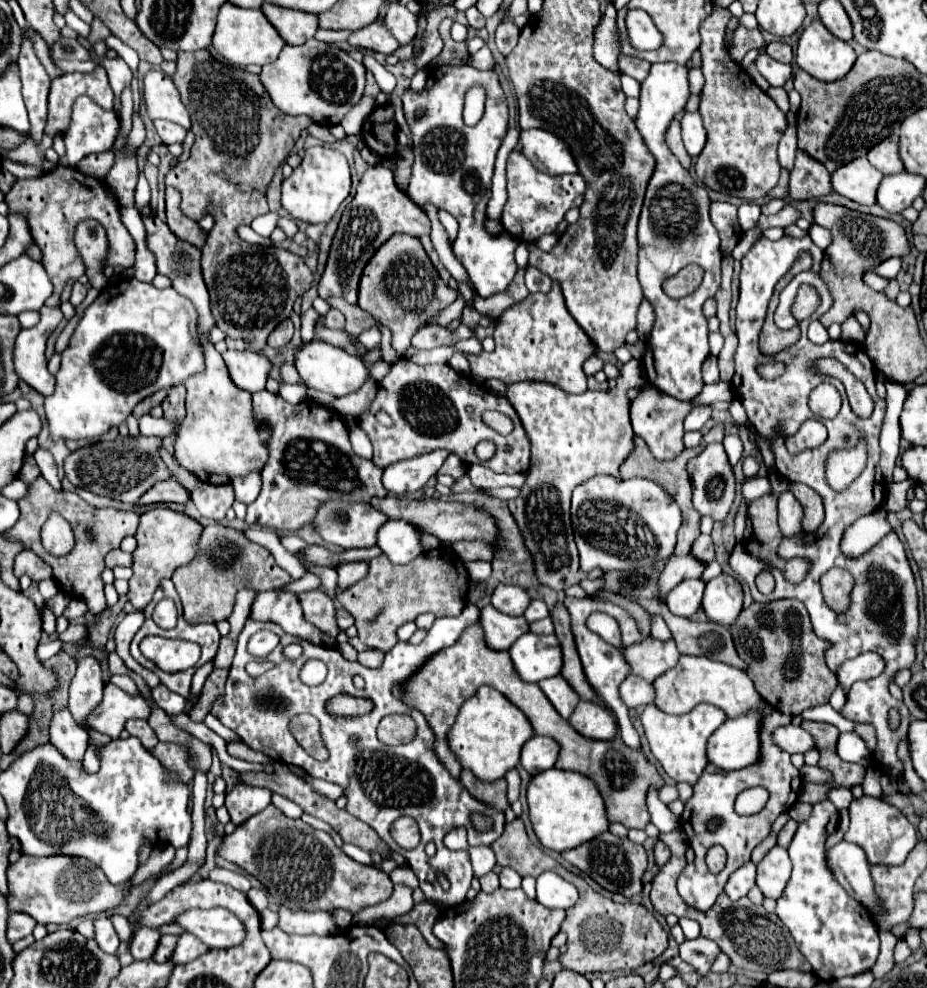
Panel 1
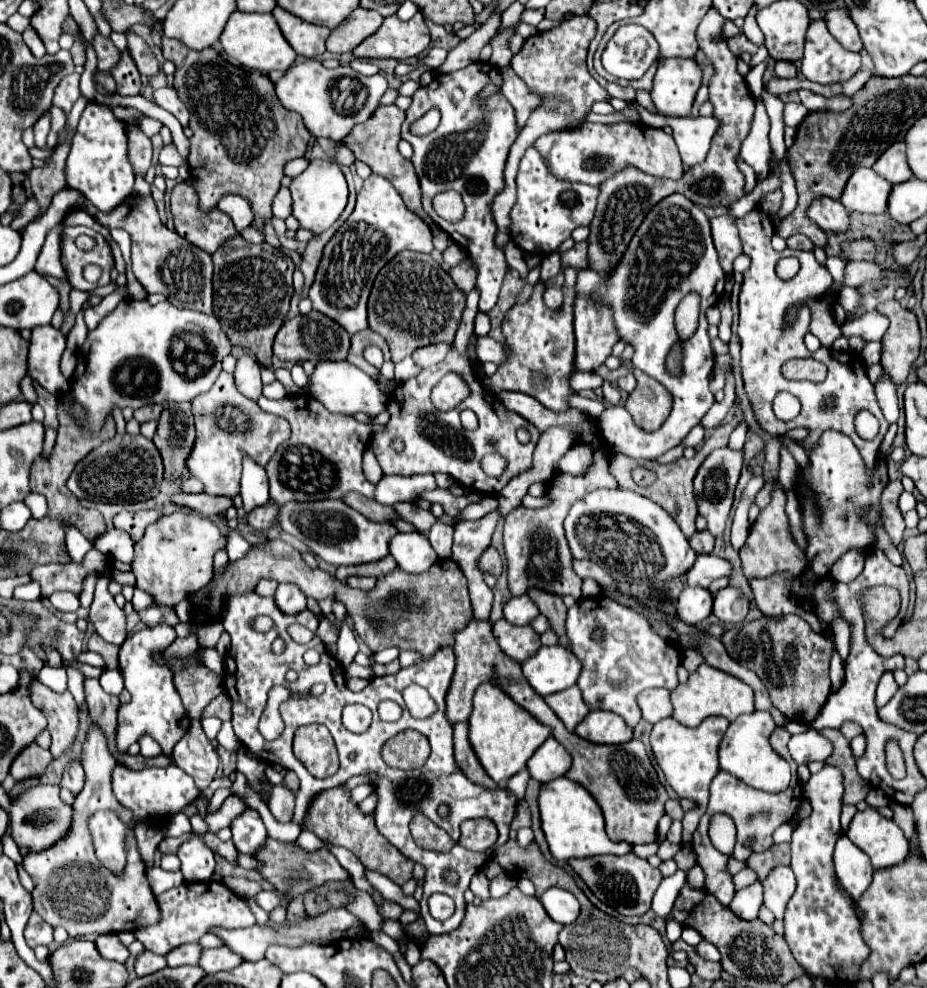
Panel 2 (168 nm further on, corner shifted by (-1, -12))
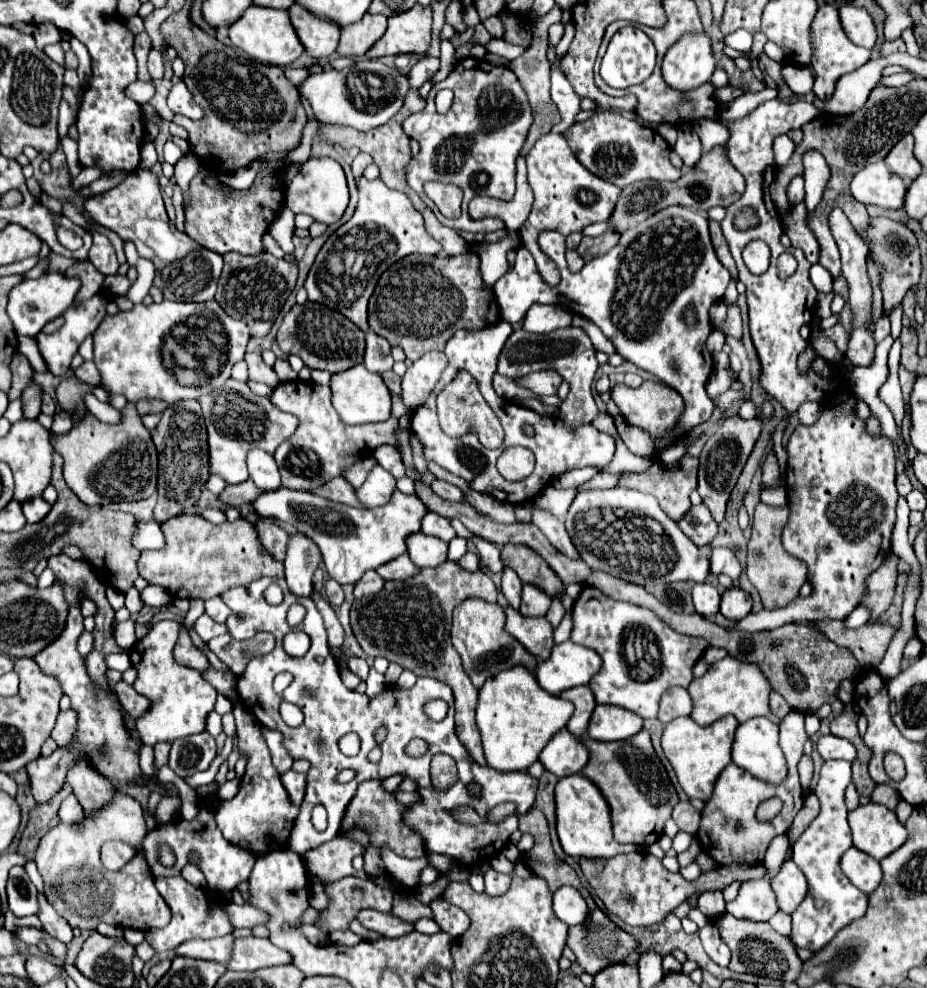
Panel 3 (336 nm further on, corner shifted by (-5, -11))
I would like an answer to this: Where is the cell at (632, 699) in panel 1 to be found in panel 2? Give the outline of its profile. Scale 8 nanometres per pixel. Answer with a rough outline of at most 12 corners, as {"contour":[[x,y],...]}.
{"contour":[[647,689],[637,697],[641,715],[657,723],[671,715],[667,689]]}

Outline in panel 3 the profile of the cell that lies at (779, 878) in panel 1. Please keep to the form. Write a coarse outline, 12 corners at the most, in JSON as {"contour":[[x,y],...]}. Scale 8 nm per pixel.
{"contour":[[789,860],[771,880],[779,910],[791,914],[807,894],[807,878]]}

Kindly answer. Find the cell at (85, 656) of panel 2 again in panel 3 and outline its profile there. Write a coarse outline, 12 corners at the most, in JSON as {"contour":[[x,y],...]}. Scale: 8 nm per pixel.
{"contour":[[129,654],[107,655],[107,668],[124,672],[131,667]]}

